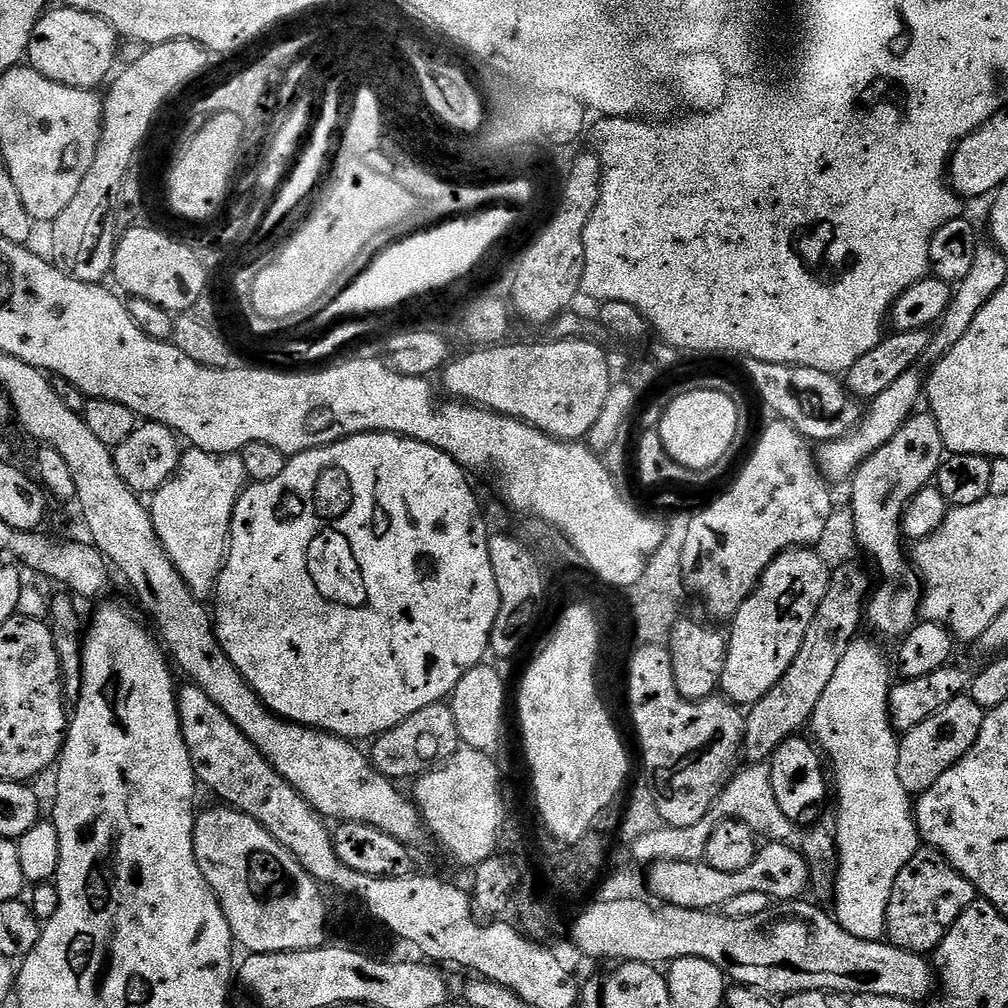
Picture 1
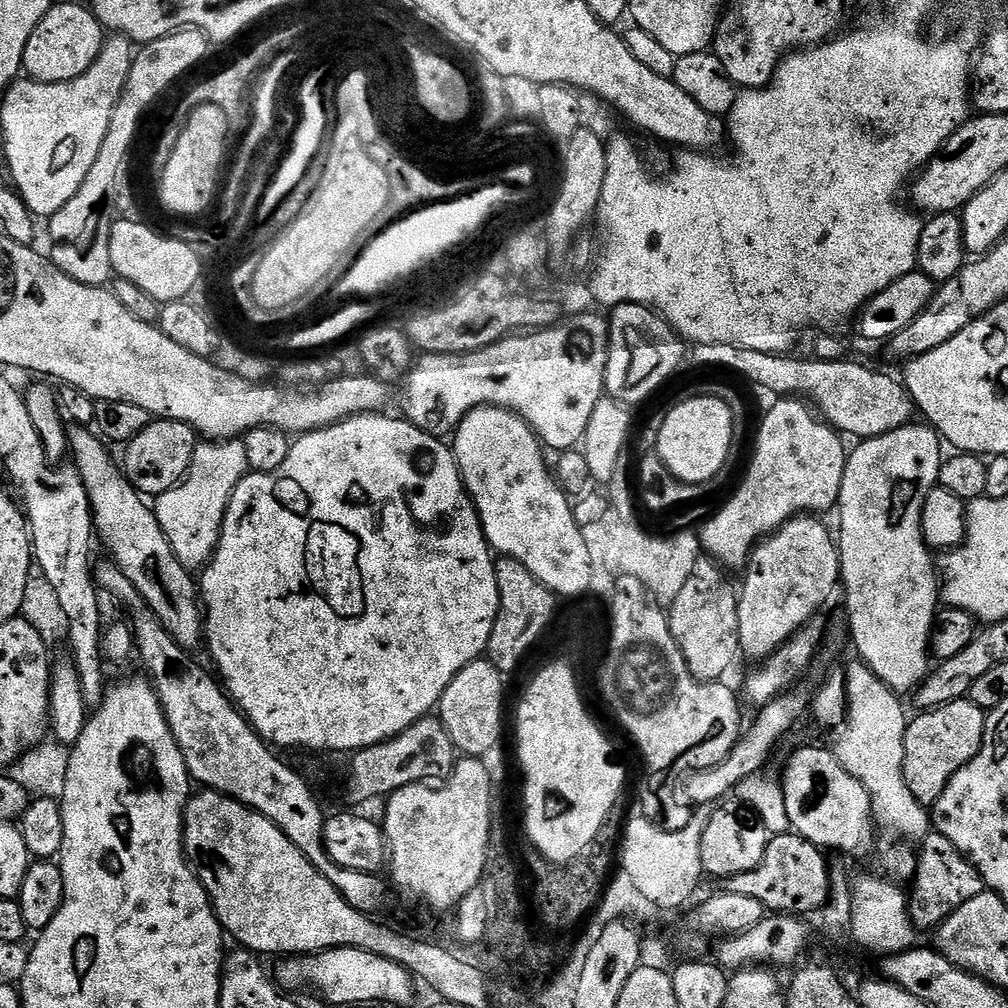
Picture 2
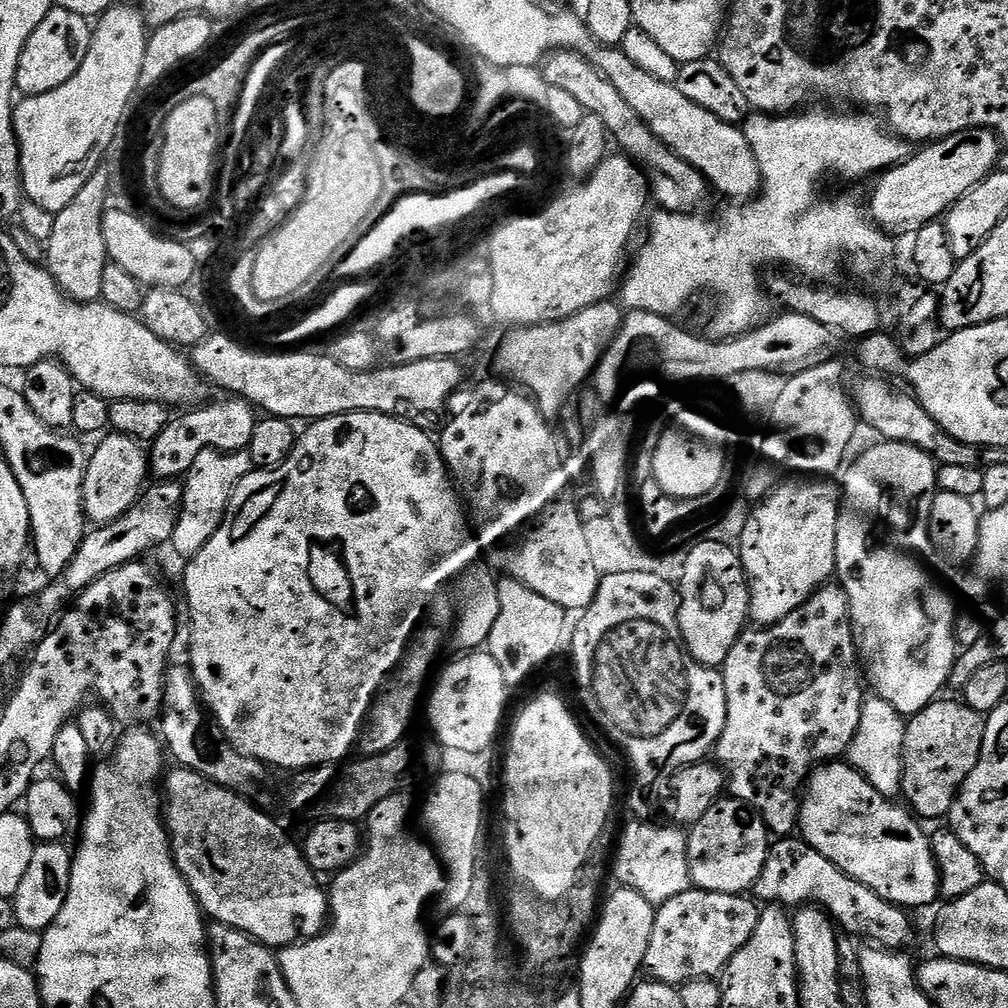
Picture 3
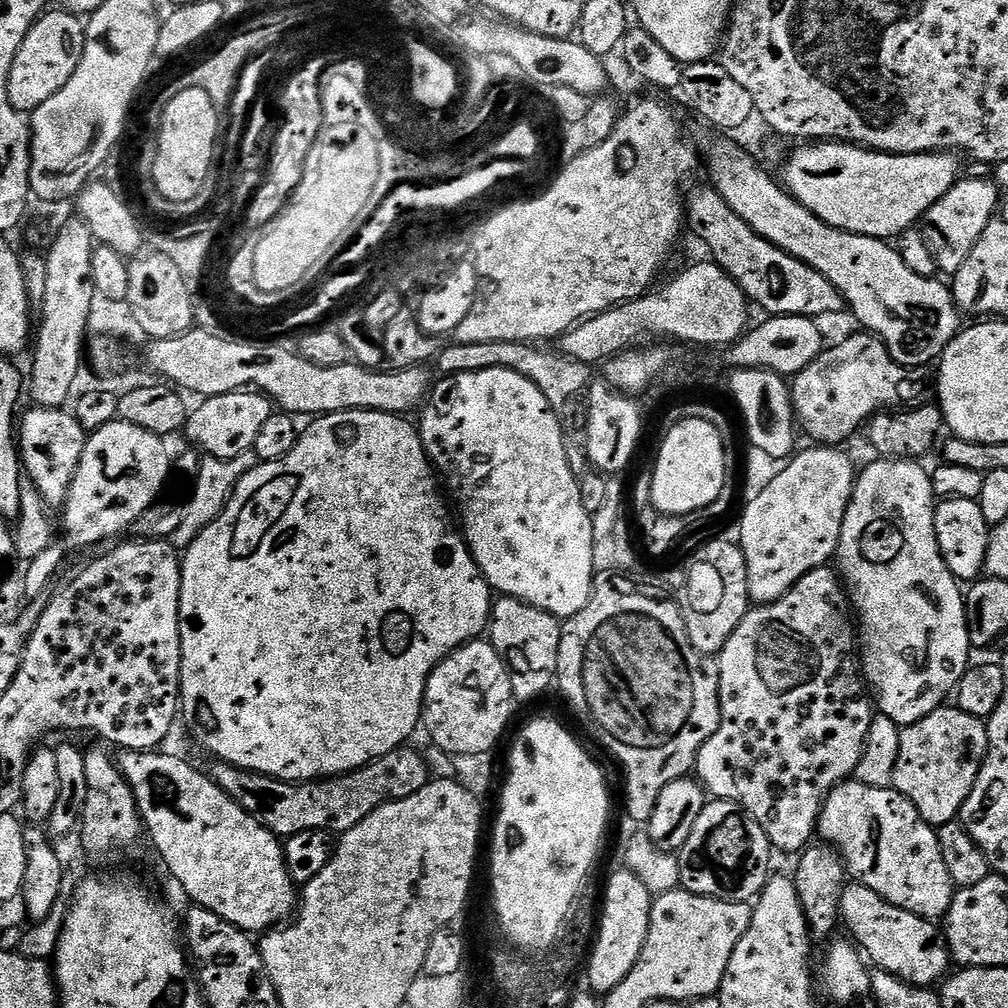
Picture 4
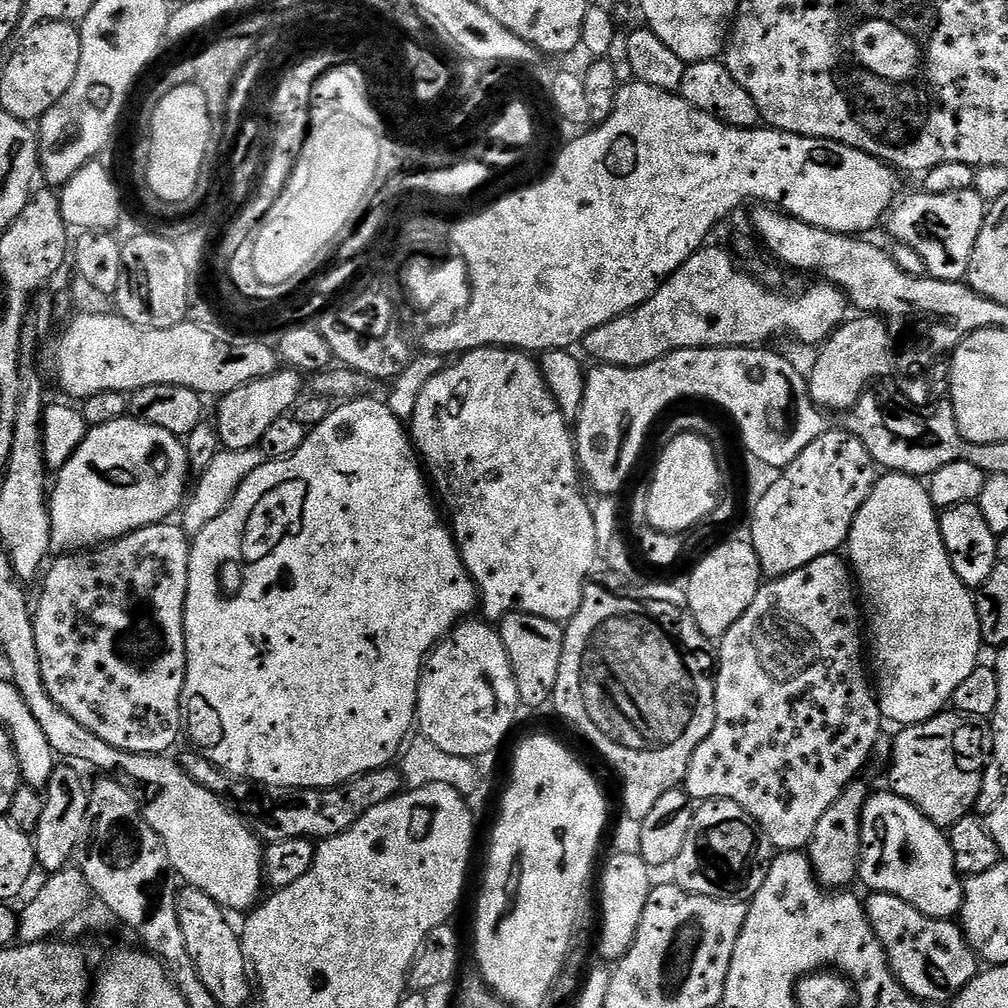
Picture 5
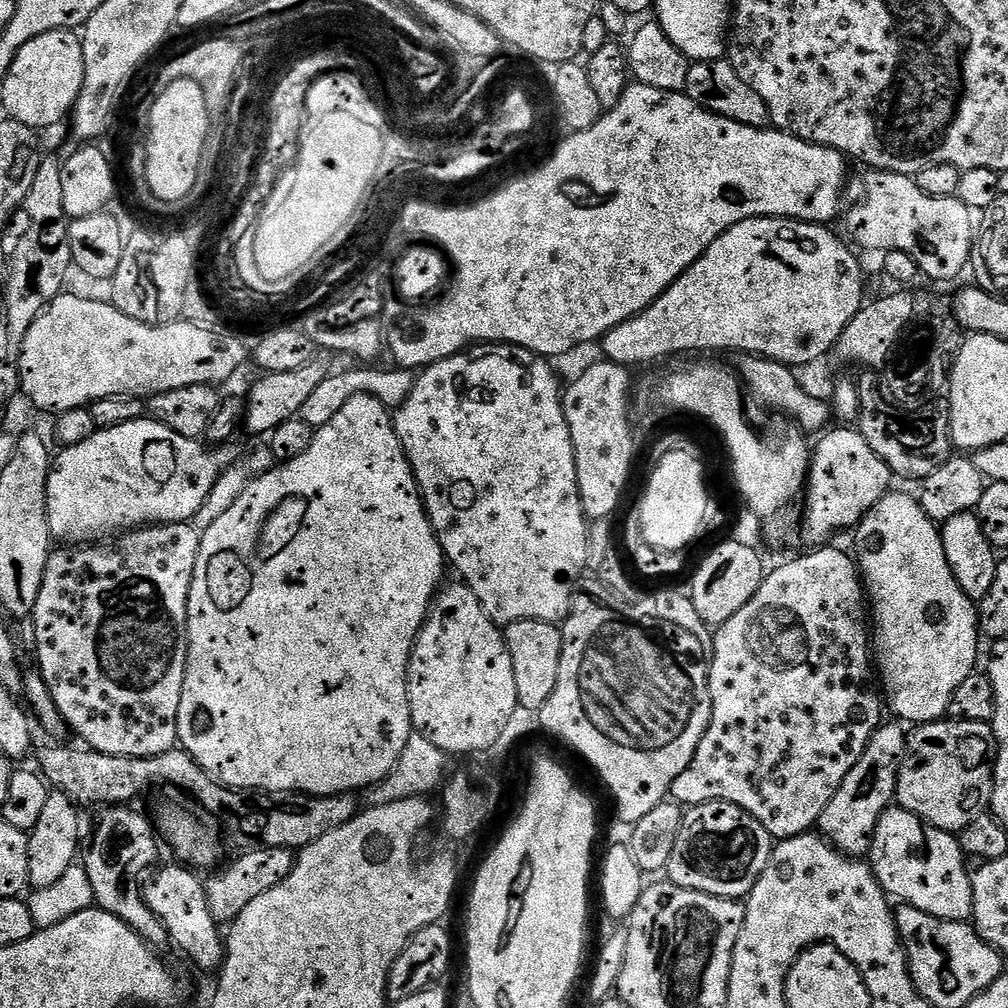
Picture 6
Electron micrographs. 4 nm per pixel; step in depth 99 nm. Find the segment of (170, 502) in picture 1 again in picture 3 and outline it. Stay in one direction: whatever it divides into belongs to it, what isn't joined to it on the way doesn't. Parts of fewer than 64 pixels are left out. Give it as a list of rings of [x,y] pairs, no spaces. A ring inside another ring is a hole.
[[[213,448],[202,450],[198,458],[194,458],[194,466],[190,466],[188,475],[183,477],[184,493],[181,496],[179,516],[174,526],[170,548],[173,548],[183,558],[191,558],[214,538],[214,530],[224,520],[230,498],[242,482],[252,471],[252,459],[247,450],[242,452],[219,452]]]

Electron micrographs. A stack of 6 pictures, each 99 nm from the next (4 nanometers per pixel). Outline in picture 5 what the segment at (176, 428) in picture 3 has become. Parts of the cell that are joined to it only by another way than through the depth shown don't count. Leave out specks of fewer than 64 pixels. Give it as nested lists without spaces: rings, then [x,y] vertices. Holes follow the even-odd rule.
[[[277,370],[271,376],[251,380],[219,397],[216,408],[214,427],[219,436],[219,443],[230,450],[255,448],[260,443],[262,434],[266,434],[273,422],[289,415],[301,399],[301,373],[291,370]],[[284,371],[284,372],[283,372]]]

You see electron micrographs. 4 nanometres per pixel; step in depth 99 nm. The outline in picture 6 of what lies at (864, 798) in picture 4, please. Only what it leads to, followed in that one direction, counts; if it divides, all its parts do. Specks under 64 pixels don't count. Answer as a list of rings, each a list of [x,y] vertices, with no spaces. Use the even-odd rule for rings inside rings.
[[[899,806],[886,809],[878,818],[878,826],[872,835],[870,867],[882,890],[888,893],[893,901],[914,906],[934,918],[971,921],[974,902],[972,877],[970,868],[964,863],[966,863],[965,854],[960,848],[959,839],[953,833],[939,832],[937,828],[927,827],[924,821]]]

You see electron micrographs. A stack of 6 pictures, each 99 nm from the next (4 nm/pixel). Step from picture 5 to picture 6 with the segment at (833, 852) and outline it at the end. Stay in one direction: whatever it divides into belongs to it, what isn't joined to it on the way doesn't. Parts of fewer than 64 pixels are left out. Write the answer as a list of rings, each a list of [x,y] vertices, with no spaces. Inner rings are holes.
[[[881,723],[870,738],[862,758],[846,774],[842,786],[830,798],[830,806],[822,810],[818,825],[819,835],[844,856],[864,858],[871,853],[872,835],[878,826],[878,818],[888,808],[893,807],[896,798],[896,783],[906,755],[906,732],[899,723]]]

